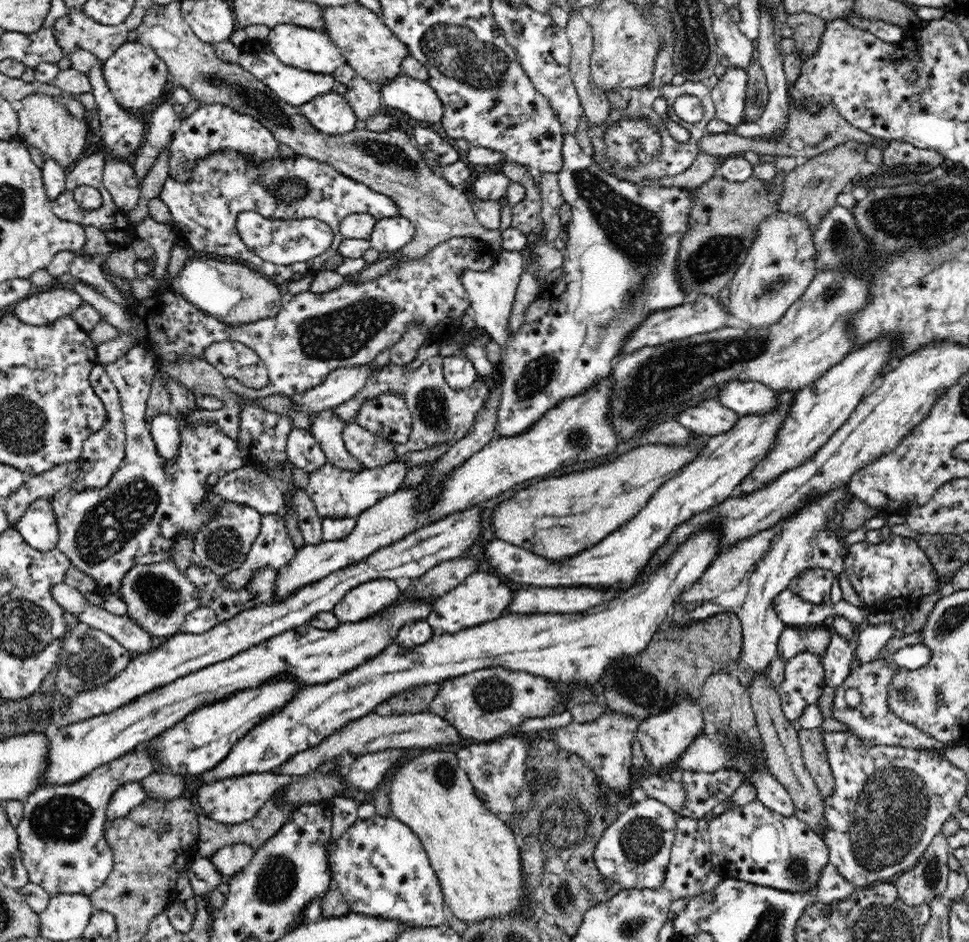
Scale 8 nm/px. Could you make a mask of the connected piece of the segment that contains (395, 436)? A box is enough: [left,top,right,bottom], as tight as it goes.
[355,391,413,444]

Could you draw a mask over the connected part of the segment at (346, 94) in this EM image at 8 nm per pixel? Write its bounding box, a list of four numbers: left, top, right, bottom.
[332,63,382,120]

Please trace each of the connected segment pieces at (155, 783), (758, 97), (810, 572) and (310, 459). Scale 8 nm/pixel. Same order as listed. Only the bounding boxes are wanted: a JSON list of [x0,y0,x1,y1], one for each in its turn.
[[139,772,187,800],[743,58,769,122],[795,568,836,604],[286,427,327,473]]

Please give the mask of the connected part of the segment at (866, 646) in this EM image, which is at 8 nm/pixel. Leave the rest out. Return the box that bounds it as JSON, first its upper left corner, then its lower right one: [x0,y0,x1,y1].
[852,622,896,666]

